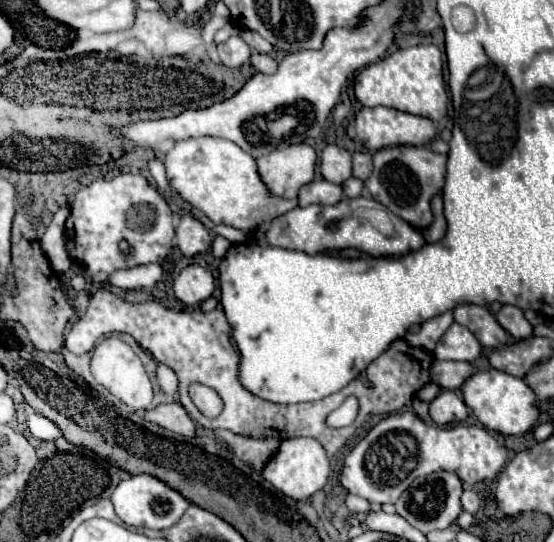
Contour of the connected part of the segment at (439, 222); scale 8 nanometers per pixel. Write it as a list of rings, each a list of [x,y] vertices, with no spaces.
[[[436,196],[432,200],[432,212],[434,212],[434,222],[428,230],[424,230],[424,240],[426,242],[438,242],[446,234],[446,218],[444,218],[444,208],[442,208],[442,198]]]

